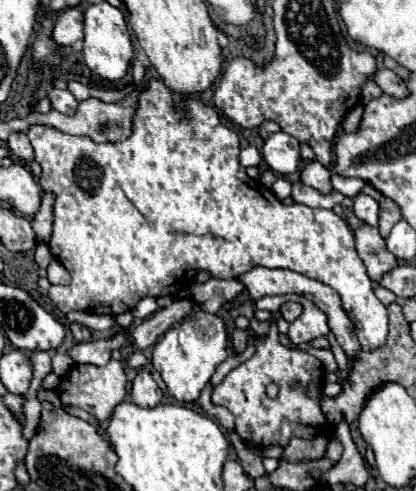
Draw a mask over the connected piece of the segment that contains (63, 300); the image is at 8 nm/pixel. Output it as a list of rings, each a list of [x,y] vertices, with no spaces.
[[[150,78],[148,86],[138,96],[136,116],[132,118],[132,124],[134,124],[132,136],[128,136],[128,140],[124,140],[124,142],[96,144],[94,140],[88,140],[88,136],[64,134],[56,128],[48,128],[48,126],[32,126],[28,130],[28,138],[30,138],[30,144],[32,144],[34,154],[36,154],[34,160],[42,166],[40,186],[42,186],[42,190],[54,194],[54,230],[52,230],[50,250],[56,256],[56,260],[72,274],[72,282],[68,286],[50,286],[48,296],[50,296],[55,308],[63,314],[68,314],[70,311],[84,311],[118,316],[122,312],[132,310],[138,304],[138,300],[144,296],[154,296],[154,298],[166,296],[166,294],[176,296],[178,292],[186,290],[194,282],[194,278],[200,270],[208,270],[214,278],[232,278],[232,274],[244,274],[246,270],[252,270],[254,266],[286,268],[286,270],[296,270],[300,274],[306,274],[308,278],[320,280],[320,282],[328,284],[330,288],[338,290],[338,294],[342,298],[342,306],[356,326],[356,336],[360,340],[362,350],[374,350],[374,348],[382,346],[386,336],[388,336],[388,314],[384,310],[384,304],[374,296],[364,262],[356,254],[354,236],[352,236],[352,230],[348,228],[348,224],[332,210],[314,210],[314,208],[308,208],[304,204],[290,204],[288,206],[288,204],[280,202],[268,188],[264,188],[260,182],[254,182],[252,178],[248,178],[246,168],[242,168],[240,160],[238,160],[238,154],[240,154],[238,136],[236,136],[236,132],[232,132],[230,128],[226,128],[218,120],[218,112],[212,106],[206,106],[200,100],[190,100],[188,116],[182,116],[182,114],[174,112],[174,108],[172,108],[174,100],[176,100],[176,96],[172,96],[170,90],[158,78]]]

